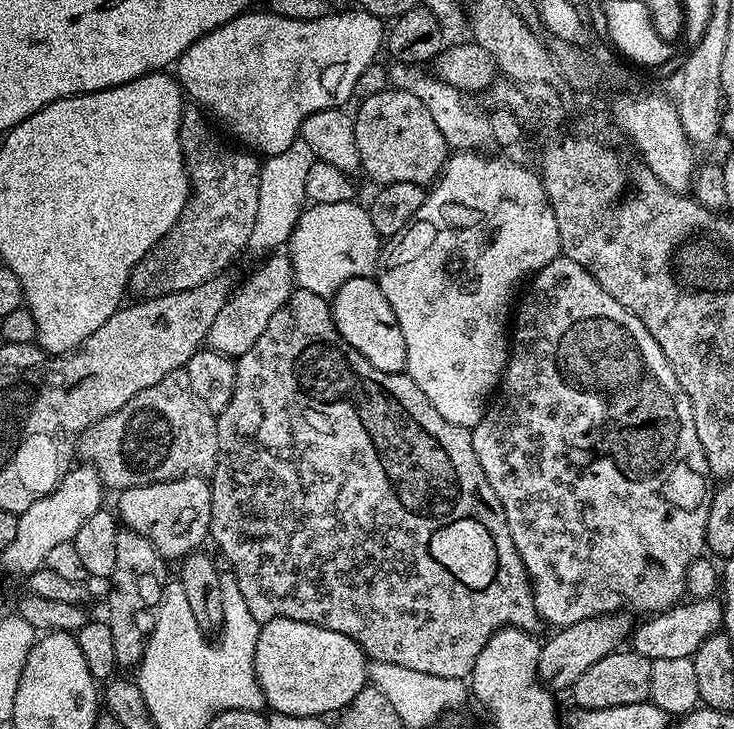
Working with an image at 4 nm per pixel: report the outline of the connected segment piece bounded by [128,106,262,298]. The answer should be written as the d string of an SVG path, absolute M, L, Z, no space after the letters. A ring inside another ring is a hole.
M185 107L180 123L180 145L190 181L188 205L176 225L137 264L128 279L129 289L133 293L136 291L137 297L147 297L153 289L164 294L190 290L221 275L224 267L248 248L254 218L258 218L258 182L262 164L251 151L220 144L219 138L208 129L207 122L199 107Z

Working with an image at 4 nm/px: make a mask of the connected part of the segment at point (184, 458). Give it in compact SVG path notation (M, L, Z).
M187 371L171 372L154 386L134 394L122 410L114 410L106 418L92 424L80 435L78 456L100 474L105 489L119 494L128 488L137 488L147 484L157 484L167 480L177 480L183 476L207 477L216 467L218 458L218 430L216 416L206 410L195 394L190 390L190 378Z

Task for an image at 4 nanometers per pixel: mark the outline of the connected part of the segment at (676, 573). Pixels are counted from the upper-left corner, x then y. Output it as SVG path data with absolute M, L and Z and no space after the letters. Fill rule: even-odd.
M563 254L556 256L554 262L531 277L527 288L524 301L522 296L514 312L508 364L504 367L498 391L471 433L474 454L478 454L482 474L486 474L486 482L490 482L494 494L498 494L498 502L502 502L518 558L522 558L528 571L536 609L543 621L553 624L552 628L556 630L595 616L608 616L611 612L667 612L685 599L686 570L690 570L690 562L705 551L706 518L714 491L713 485L708 485L710 473L706 450L702 450L698 430L694 430L690 398L686 390L682 390L682 382L678 382L666 354L662 354L662 346L654 342L654 334L650 334L650 330L646 330L646 326L642 326L639 318L626 310L622 302L614 302L614 298L610 298L610 294L606 294L596 279L578 266L578 262Z

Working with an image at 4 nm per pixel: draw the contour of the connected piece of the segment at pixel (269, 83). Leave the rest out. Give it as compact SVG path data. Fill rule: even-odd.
M267 10L256 11L241 12L239 16L235 16L233 20L223 24L221 28L210 30L202 38L198 38L198 42L194 42L189 46L176 60L174 75L179 80L180 87L184 89L187 99L193 105L199 106L209 117L217 116L241 140L239 143L245 149L256 154L264 152L263 155L269 157L274 154L282 154L282 150L286 150L286 146L290 146L299 137L300 127L304 125L306 118L310 118L310 114L318 114L322 110L330 110L331 108L343 109L345 107L344 103L350 98L353 99L356 83L359 76L362 75L362 70L366 70L366 66L377 63L379 56L376 55L382 52L385 47L386 24L385 21L378 19L374 14L363 10L355 10L356 12L333 11L314 22L290 22L290 18L278 18L274 13Z

